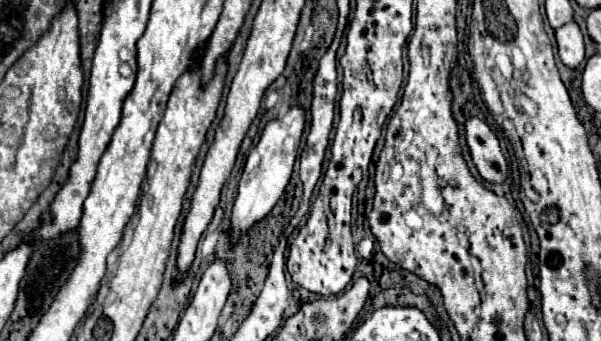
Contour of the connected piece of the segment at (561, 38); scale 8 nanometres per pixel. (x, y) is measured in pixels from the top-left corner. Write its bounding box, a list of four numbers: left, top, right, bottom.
[555,21,585,69]

